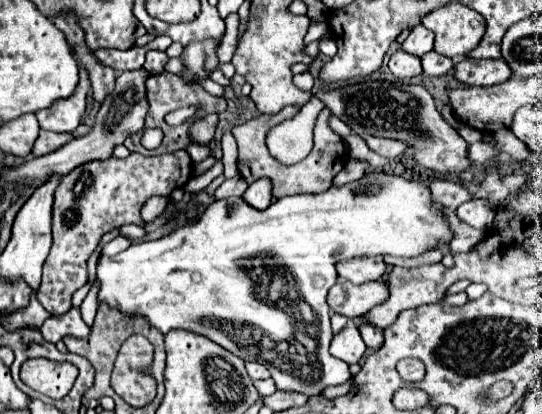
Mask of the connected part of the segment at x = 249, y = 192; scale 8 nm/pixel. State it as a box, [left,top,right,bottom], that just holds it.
[243,178,271,208]

